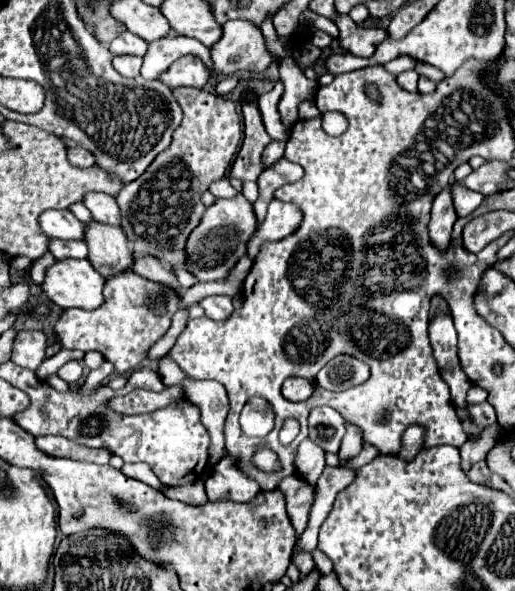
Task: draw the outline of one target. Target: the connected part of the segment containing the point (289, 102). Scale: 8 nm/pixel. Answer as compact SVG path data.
M283 58L279 60L279 74L285 84L285 92L279 100L279 116L285 128L291 128L299 118L297 118L297 106L301 100L313 98L317 90L317 80L309 80L303 70L293 62L293 58Z

